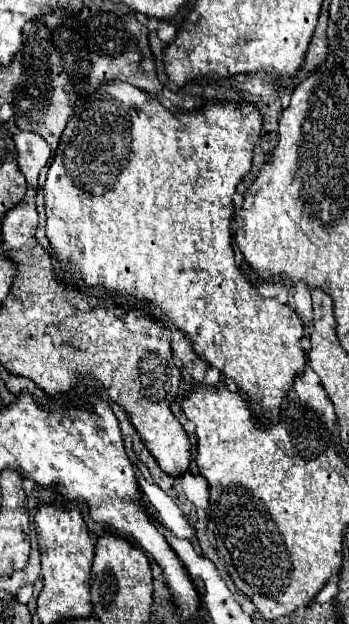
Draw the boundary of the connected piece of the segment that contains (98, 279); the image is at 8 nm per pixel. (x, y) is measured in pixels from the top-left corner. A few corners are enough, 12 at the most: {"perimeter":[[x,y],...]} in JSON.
{"perimeter":[[78,101],[44,185],[60,267],[150,301],[282,409],[300,317],[230,239],[256,105]]}

